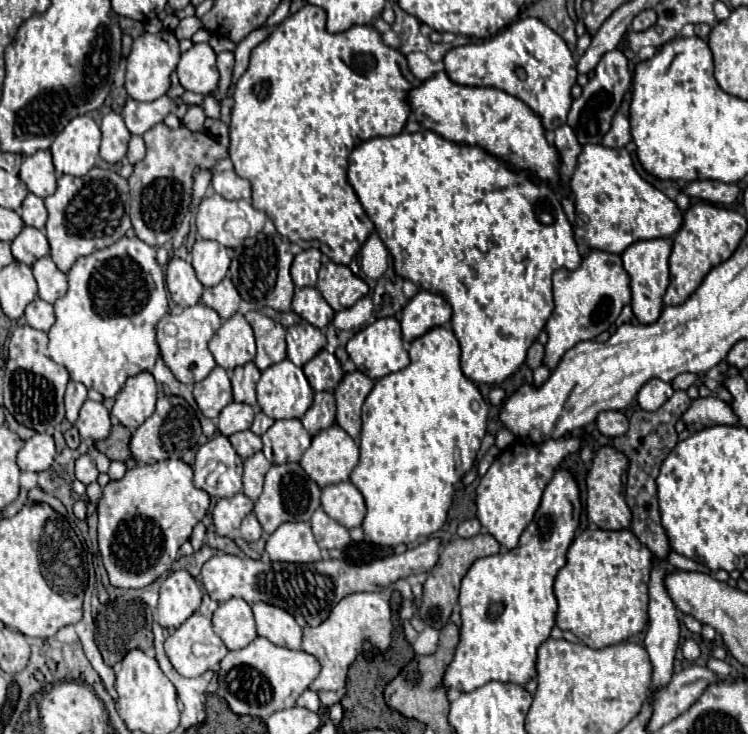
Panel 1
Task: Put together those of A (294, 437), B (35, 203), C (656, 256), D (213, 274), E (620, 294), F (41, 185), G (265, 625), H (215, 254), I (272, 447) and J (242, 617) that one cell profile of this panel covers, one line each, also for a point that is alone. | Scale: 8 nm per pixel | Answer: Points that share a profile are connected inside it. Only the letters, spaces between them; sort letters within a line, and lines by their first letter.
A I
B
C
D H
E
F
G
J

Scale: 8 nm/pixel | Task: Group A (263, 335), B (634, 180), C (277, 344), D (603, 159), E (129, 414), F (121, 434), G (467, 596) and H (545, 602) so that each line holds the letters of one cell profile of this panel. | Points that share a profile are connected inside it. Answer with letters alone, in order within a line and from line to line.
A C
B D
E
F
G H

